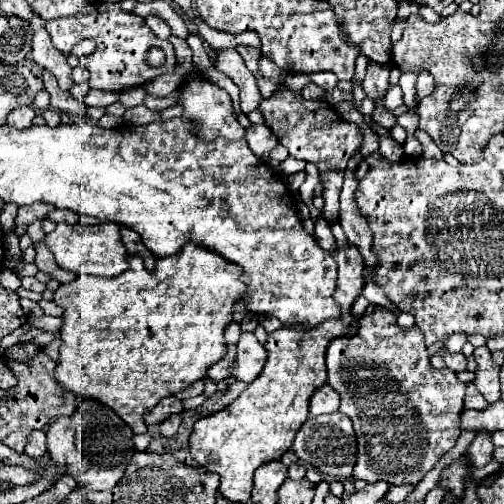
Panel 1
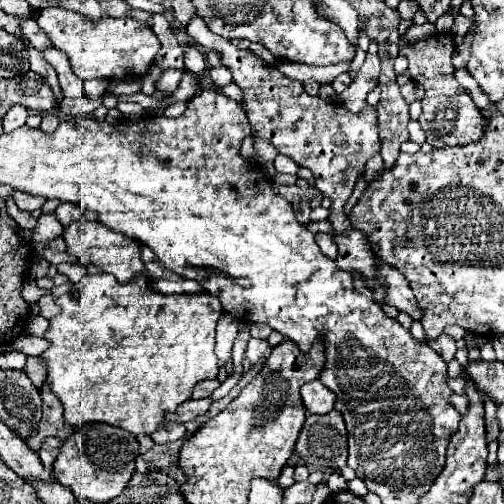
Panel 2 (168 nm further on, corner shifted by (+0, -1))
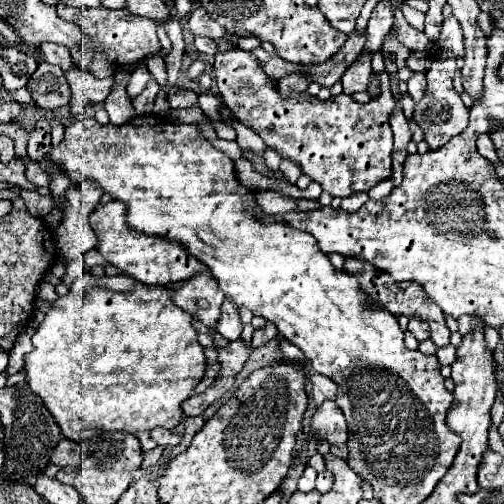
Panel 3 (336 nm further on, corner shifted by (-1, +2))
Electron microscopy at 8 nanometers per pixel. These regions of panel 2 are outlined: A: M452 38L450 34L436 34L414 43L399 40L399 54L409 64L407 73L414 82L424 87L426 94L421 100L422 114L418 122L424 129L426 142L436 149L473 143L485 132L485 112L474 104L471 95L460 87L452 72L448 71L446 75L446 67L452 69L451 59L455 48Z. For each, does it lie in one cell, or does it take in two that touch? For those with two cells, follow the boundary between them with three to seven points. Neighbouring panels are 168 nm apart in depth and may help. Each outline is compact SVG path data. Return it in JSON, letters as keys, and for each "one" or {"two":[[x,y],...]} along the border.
{"A":"one"}

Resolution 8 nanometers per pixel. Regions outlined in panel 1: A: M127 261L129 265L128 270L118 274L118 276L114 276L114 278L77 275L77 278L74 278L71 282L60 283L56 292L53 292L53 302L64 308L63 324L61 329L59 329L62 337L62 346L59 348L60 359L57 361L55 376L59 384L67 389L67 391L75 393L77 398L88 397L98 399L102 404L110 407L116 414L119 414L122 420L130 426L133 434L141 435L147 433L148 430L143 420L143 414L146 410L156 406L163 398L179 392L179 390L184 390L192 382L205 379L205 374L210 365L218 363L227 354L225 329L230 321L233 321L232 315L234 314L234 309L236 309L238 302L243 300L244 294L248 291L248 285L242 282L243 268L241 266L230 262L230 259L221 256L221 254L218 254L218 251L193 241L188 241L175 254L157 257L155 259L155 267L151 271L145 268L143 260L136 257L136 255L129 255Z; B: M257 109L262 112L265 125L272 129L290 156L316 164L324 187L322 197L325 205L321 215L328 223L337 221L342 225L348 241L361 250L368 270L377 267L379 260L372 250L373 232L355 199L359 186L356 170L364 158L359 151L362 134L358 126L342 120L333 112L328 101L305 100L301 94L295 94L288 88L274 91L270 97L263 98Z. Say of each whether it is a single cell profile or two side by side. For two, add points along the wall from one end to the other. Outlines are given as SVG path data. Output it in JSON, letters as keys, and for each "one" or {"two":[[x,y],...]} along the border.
{"A":"one","B":{"two":[[358,151],[349,158],[343,171],[342,185],[338,197],[338,221]]}}

